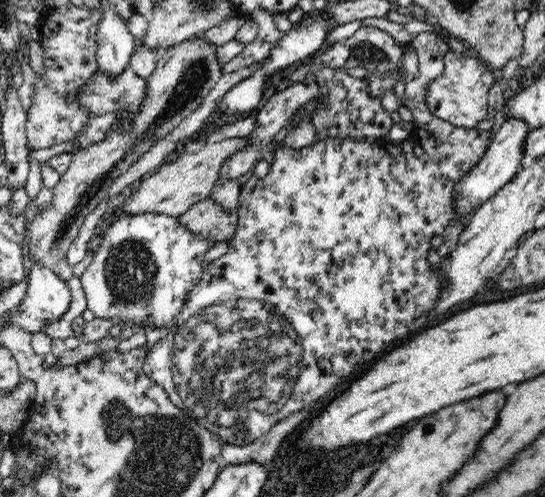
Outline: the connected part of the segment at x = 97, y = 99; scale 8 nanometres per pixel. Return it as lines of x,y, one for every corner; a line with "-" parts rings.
130,66
123,69
123,73
119,73
117,77
109,77
100,67
97,67
91,79
85,85
81,85
81,89
75,93
75,102
81,108
85,108
89,115
105,116
123,110
137,111
143,97
145,97
145,80
137,76

